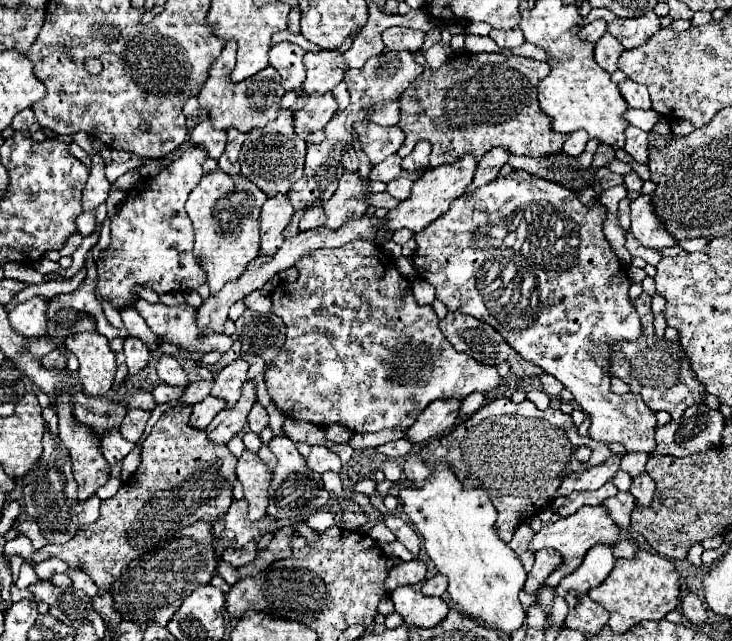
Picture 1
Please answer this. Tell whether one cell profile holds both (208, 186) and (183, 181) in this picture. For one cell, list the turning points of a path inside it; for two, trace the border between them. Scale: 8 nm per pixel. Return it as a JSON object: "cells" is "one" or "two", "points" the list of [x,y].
{"cells":"two","points":[[205,173],[200,182],[198,182],[198,185],[190,192],[185,203],[186,212],[193,224],[195,239]]}

